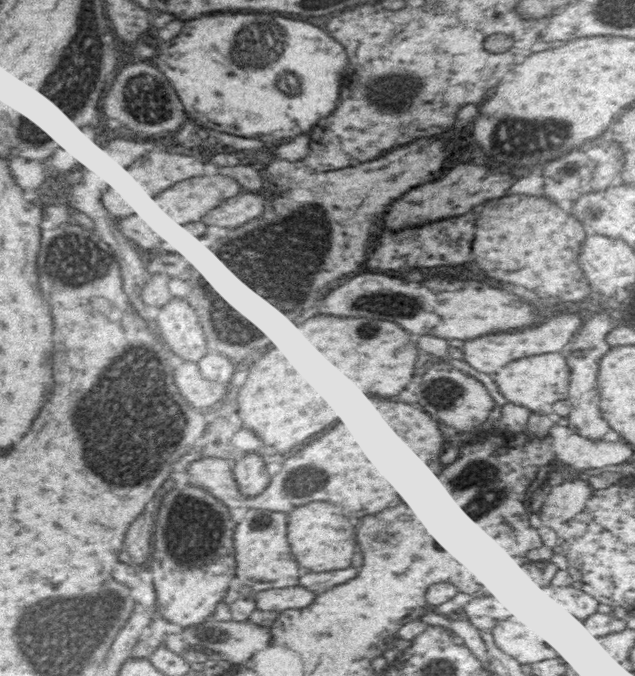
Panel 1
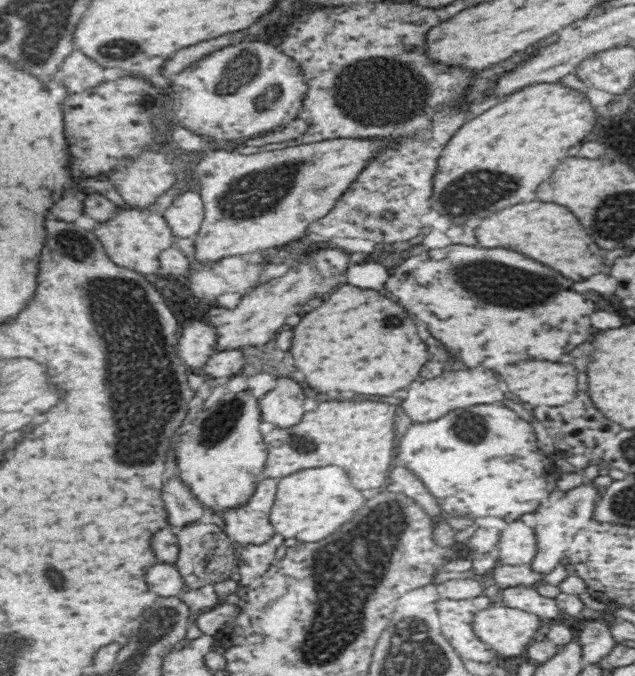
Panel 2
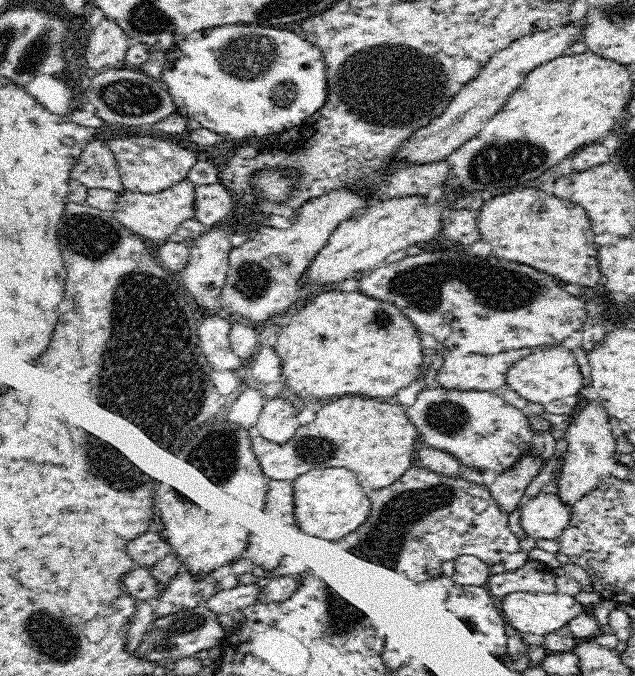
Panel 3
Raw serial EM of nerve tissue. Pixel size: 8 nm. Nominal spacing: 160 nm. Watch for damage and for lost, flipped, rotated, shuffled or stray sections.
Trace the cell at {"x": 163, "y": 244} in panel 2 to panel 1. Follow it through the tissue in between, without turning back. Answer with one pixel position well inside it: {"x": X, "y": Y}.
{"x": 186, "y": 203}

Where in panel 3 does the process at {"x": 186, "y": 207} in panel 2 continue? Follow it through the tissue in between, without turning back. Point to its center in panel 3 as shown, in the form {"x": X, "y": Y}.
{"x": 213, "y": 203}

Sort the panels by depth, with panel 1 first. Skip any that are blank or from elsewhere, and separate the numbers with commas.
1, 3, 2

